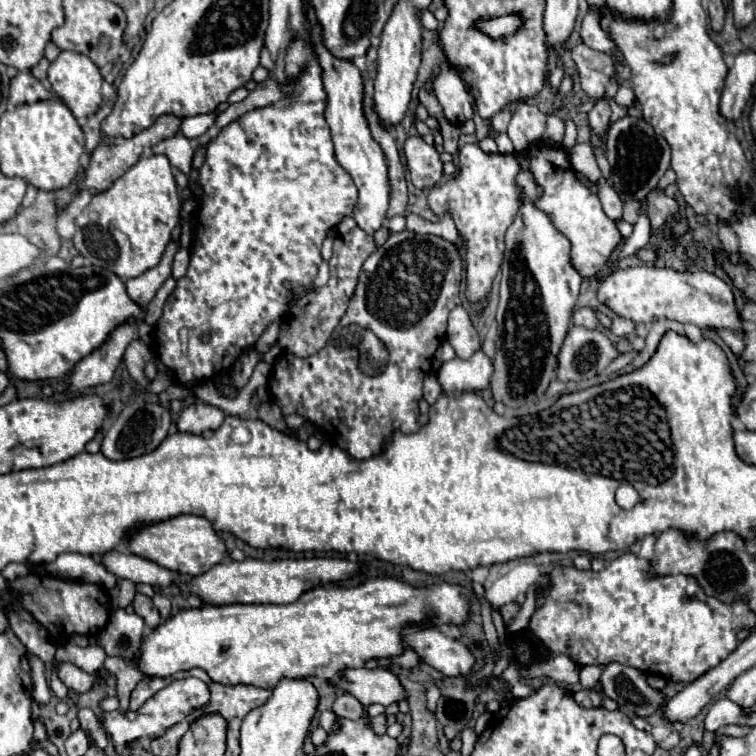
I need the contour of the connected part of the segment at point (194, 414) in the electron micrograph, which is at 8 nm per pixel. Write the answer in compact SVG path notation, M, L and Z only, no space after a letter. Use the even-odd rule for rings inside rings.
M194 402L186 406L178 418L178 430L180 432L192 432L192 434L202 434L206 430L216 430L224 422L226 414L204 402Z

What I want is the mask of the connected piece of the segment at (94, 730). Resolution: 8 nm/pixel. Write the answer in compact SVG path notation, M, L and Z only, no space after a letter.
M80 708L80 710L78 710L78 722L80 722L82 730L84 730L86 734L90 734L100 748L106 748L108 738L106 738L106 732L104 732L104 728L102 728L102 722L100 722L100 718L94 714L94 710L90 710L90 708Z

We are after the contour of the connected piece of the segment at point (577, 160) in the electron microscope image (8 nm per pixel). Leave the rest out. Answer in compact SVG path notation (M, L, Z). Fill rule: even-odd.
M588 142L584 144L576 144L570 152L568 152L568 158L570 158L570 164L576 172L582 172L588 176L590 182L596 182L602 172L596 164L596 158L594 158L594 152L592 152L592 146Z

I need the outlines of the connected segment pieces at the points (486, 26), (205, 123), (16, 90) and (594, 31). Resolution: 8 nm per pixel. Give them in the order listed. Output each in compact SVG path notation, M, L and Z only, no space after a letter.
M504 14L504 16L494 16L494 18L478 18L474 22L474 28L486 34L488 38L494 40L506 40L508 36L514 36L524 24L522 14Z
M227 102L220 104L215 112L210 114L198 114L198 116L190 116L190 118L184 118L182 120L182 126L180 126L180 132L188 138L198 138L202 136L216 120L216 116L225 111L229 104Z
M18 72L16 78L10 82L10 102L20 104L34 104L40 100L52 100L54 96L50 90L46 90L30 72Z
M588 10L584 20L582 20L582 28L580 28L580 38L586 46L594 48L594 50L600 50L600 52L612 52L614 50L614 44L612 40L608 40L608 36L604 36L604 30L600 28L600 22L598 22L598 14Z

